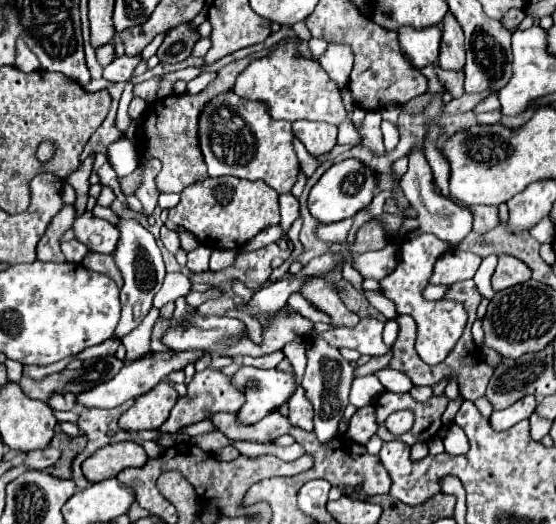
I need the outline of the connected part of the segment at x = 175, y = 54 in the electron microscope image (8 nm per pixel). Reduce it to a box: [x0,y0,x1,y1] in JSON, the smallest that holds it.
[157,24,199,64]

